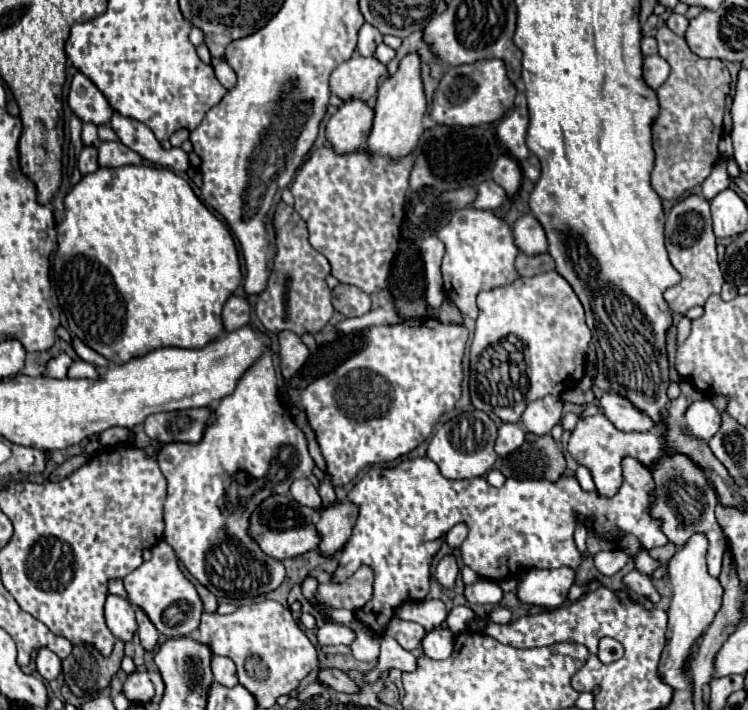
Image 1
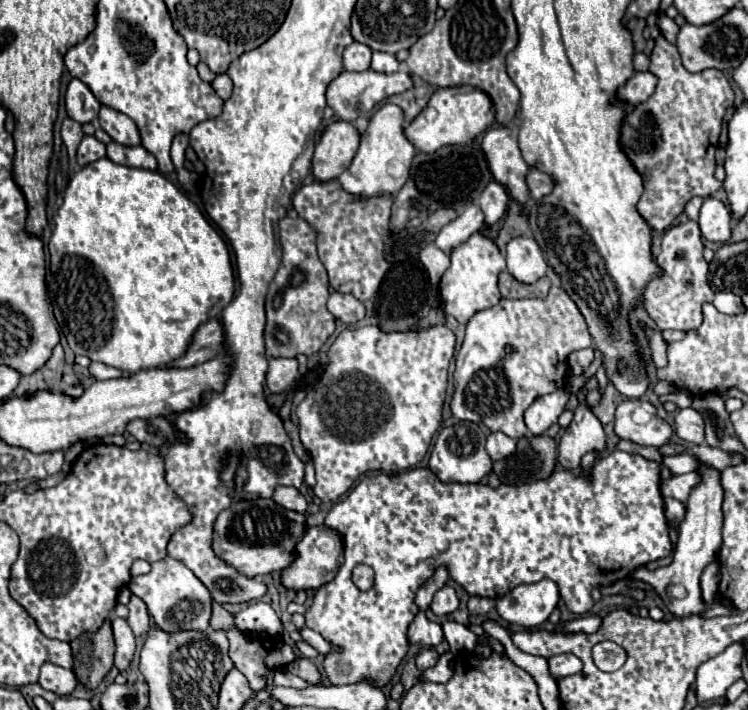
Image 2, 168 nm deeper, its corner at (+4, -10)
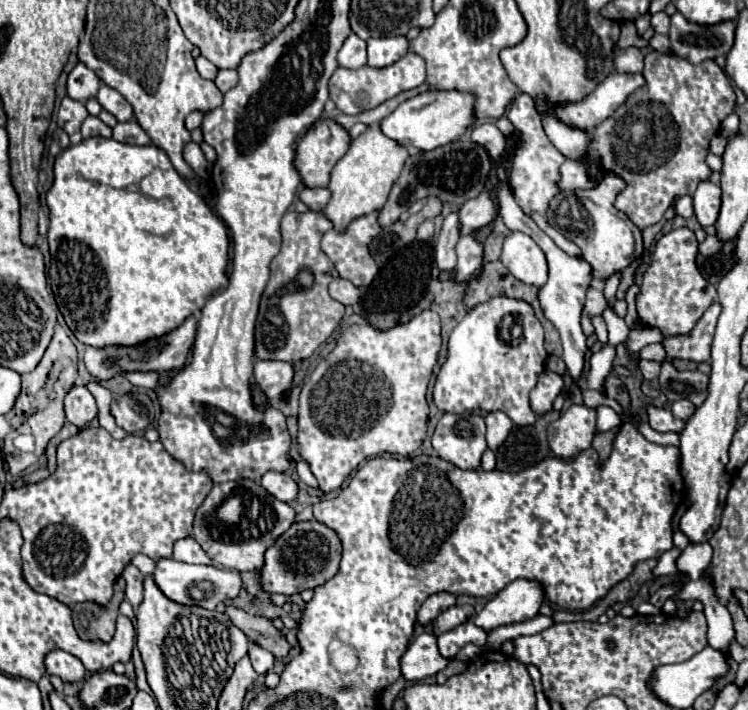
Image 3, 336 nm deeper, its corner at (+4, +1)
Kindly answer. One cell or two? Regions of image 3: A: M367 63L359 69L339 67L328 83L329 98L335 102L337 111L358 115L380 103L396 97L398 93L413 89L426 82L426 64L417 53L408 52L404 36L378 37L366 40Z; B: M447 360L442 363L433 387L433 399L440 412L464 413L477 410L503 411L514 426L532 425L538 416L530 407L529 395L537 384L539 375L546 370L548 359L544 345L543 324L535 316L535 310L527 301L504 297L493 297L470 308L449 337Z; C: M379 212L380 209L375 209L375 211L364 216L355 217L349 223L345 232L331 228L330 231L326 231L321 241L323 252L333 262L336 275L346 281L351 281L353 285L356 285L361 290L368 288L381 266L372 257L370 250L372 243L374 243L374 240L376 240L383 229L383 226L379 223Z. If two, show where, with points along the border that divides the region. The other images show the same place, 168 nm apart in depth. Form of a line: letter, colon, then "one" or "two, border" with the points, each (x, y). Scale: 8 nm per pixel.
A: two, border (407, 53), (386, 66), (377, 68), (366, 65)
B: one
C: one

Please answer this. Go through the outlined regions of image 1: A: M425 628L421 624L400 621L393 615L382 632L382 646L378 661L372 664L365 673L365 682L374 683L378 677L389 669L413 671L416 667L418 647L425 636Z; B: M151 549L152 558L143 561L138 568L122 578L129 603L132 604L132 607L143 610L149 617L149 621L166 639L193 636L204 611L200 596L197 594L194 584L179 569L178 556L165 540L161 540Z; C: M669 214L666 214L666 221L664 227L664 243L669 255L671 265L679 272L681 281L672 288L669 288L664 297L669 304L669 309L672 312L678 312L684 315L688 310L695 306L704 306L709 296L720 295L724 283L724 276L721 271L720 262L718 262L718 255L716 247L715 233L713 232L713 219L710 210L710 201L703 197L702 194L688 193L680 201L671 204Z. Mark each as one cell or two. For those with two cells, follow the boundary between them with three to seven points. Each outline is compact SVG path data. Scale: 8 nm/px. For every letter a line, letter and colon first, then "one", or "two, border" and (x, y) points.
A: two, border (382, 637), (388, 635), (405, 649), (414, 652)
B: one
C: one

